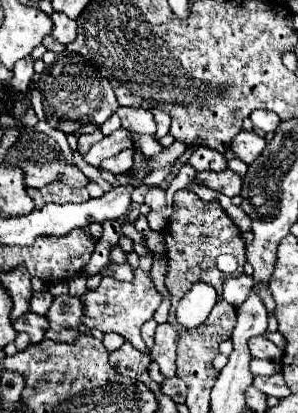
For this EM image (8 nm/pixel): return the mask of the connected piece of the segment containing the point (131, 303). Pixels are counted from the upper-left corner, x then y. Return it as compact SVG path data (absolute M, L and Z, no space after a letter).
M134 269L134 281L132 283L120 283L114 277L104 277L102 283L94 289L94 291L86 291L82 295L82 301L86 301L86 317L84 323L90 329L98 329L102 333L118 333L122 335L126 341L130 341L138 351L152 355L152 349L146 347L146 343L140 337L140 327L152 319L154 311L158 309L162 295L156 291L152 279L142 271L142 269Z

